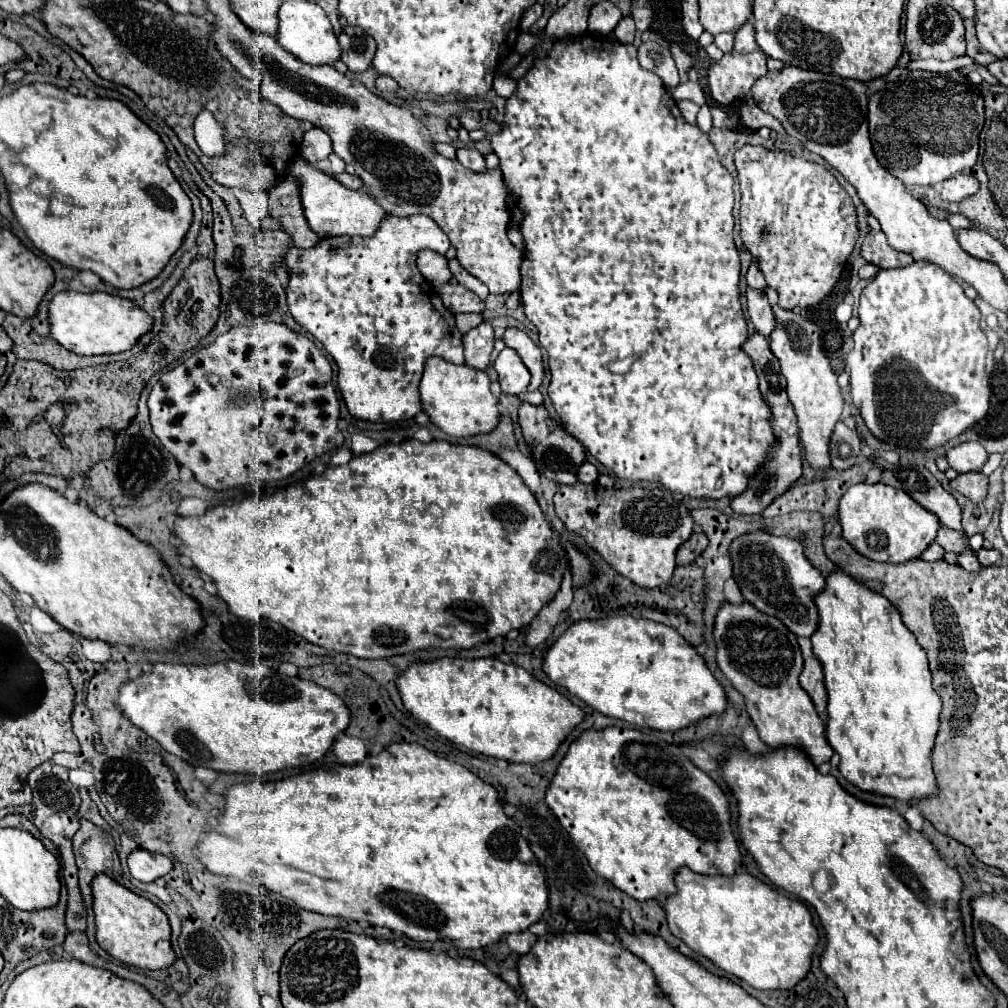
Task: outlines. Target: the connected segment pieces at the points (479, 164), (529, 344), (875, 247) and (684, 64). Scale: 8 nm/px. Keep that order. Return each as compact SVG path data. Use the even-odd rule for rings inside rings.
M459 148L457 150L457 160L459 160L461 166L465 166L473 172L483 172L485 170L485 158L473 148Z
M507 328L503 334L503 342L513 348L523 364L529 368L531 372L531 384L529 384L529 392L537 390L541 380L543 380L543 362L541 362L541 350L535 346L535 342L519 328Z
M871 230L867 234L867 238L863 240L863 246L861 246L861 256L867 262L875 264L879 270L903 268L903 266L911 264L911 256L905 252L897 252L895 248L892 248L881 230L879 232Z
M673 44L673 46L671 46L671 54L673 54L673 60L675 60L675 64L677 64L681 82L687 82L687 72L689 72L689 68L693 66L691 56L685 54L685 52L679 48L679 44Z

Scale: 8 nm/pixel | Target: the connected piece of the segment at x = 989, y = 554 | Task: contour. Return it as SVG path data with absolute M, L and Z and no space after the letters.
M991 548L991 550L979 550L977 552L977 558L979 558L979 564L983 566L983 568L987 568L987 566L995 566L999 560L1001 560L1001 552L999 550L995 550L995 548Z

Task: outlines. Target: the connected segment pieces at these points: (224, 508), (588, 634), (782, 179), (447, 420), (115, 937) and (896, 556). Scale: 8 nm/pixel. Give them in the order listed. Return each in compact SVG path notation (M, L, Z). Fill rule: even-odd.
M411 438L401 444L377 446L373 452L353 456L345 466L327 466L321 474L311 476L305 482L279 488L273 494L237 500L231 506L217 504L207 508L203 516L177 516L173 534L183 544L177 552L191 558L193 568L211 578L217 586L217 596L225 600L229 614L243 620L265 618L277 622L315 646L353 654L357 658L389 658L419 648L473 648L477 642L505 636L513 628L519 630L531 624L543 604L553 600L567 566L565 552L559 542L551 542L553 530L545 524L533 492L523 484L521 476L507 462L487 450L467 444L451 444L445 440L423 444Z
M613 616L603 620L579 620L569 626L545 652L543 672L571 696L577 696L597 712L625 720L639 728L653 730L679 730L695 724L699 718L719 714L725 710L725 692L721 684L709 672L705 660L695 652L685 638L659 622L633 618L633 616Z
M743 146L735 152L733 162L741 186L741 240L759 260L767 284L777 290L779 306L791 310L795 306L809 308L819 304L833 292L833 286L837 284L859 238L853 200L829 170L781 150L773 152L763 146ZM763 228L769 230L767 236L761 234Z
M431 356L425 364L423 378L419 384L423 412L431 422L449 436L473 436L491 432L499 422L497 398L491 394L489 376L483 370L475 370L467 364L451 364L439 356Z
M97 874L91 884L93 890L93 914L95 914L95 928L97 928L97 944L117 958L123 964L147 968L147 970L161 970L173 964L175 952L171 950L171 928L167 916L147 898L133 894L131 890L123 888L107 874Z
M855 484L839 502L839 524L843 538L865 558L875 562L907 562L919 558L935 540L939 520L935 514L917 504L909 494L887 484Z

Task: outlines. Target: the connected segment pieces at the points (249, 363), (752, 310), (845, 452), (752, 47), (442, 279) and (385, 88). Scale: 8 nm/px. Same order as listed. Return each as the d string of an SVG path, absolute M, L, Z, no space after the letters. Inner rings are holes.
M239 324L233 326L229 332L217 336L209 346L193 352L183 364L179 364L177 368L165 372L159 382L151 388L149 394L149 414L151 414L151 426L155 436L161 440L161 444L177 458L179 464L187 466L193 476L213 488L213 490L223 490L223 488L233 488L233 486L245 486L245 484L253 484L253 482L271 482L271 480L283 480L287 476L291 476L293 472L301 470L307 462L315 460L317 456L321 456L327 450L339 448L343 444L343 434L339 432L339 400L337 400L337 392L333 388L333 370L329 360L325 358L325 354L305 336L295 334L293 330L289 330L285 324Z
M747 286L745 300L747 300L749 318L755 324L755 330L763 336L769 336L775 322L773 322L773 312L771 312L771 304L767 302L767 296L763 292L759 292L757 288Z
M843 422L835 426L835 432L829 440L829 458L831 466L837 470L847 470L853 466L857 454L859 454L859 436L855 430L849 430Z
M747 22L739 28L739 32L735 32L735 50L737 52L755 52L757 50L757 42L755 42L755 30L753 24Z
M421 250L417 256L417 268L421 270L421 274L435 286L443 286L447 284L447 280L451 278L451 272L447 268L447 258L441 254L435 254L431 250Z
M379 76L379 78L375 80L375 86L377 86L379 92L397 92L397 90L399 90L397 82L395 82L391 76Z

